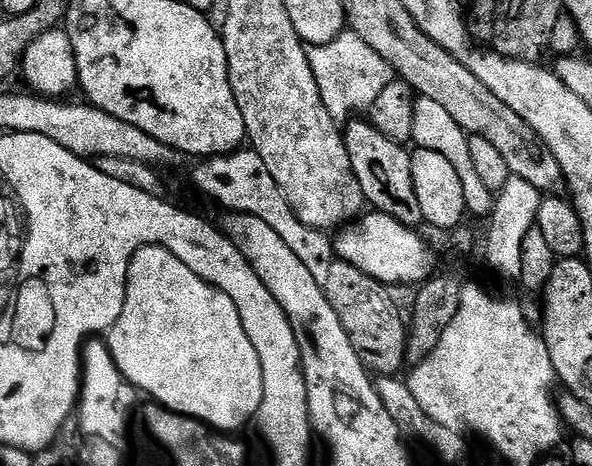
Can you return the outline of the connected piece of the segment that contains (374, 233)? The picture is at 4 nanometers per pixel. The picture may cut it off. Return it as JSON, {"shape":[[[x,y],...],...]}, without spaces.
{"shape":[[[365,212],[336,231],[332,239],[333,253],[340,261],[359,268],[359,272],[371,276],[376,282],[384,282],[390,288],[413,288],[424,282],[435,270],[433,254],[417,233],[416,229],[399,224],[399,220],[391,216]]]}

